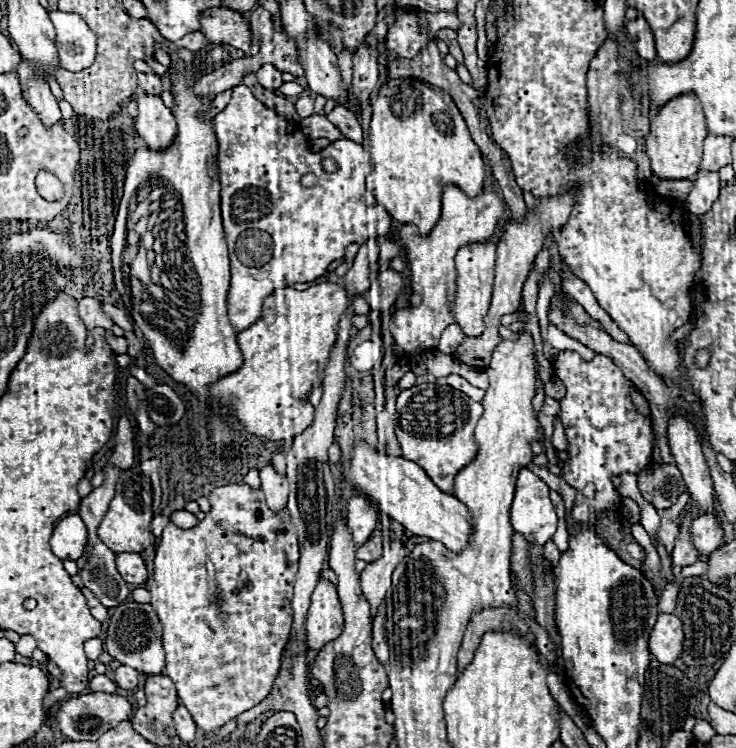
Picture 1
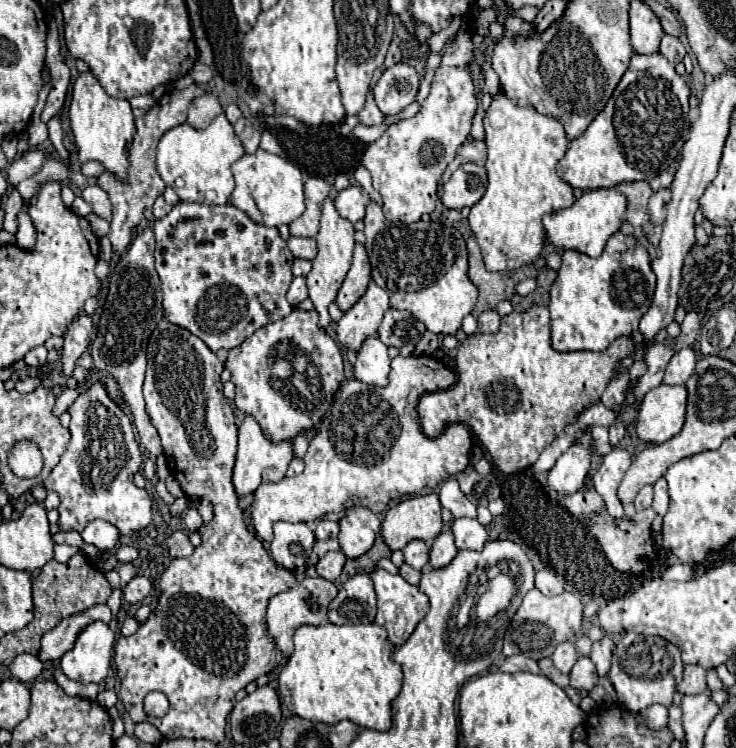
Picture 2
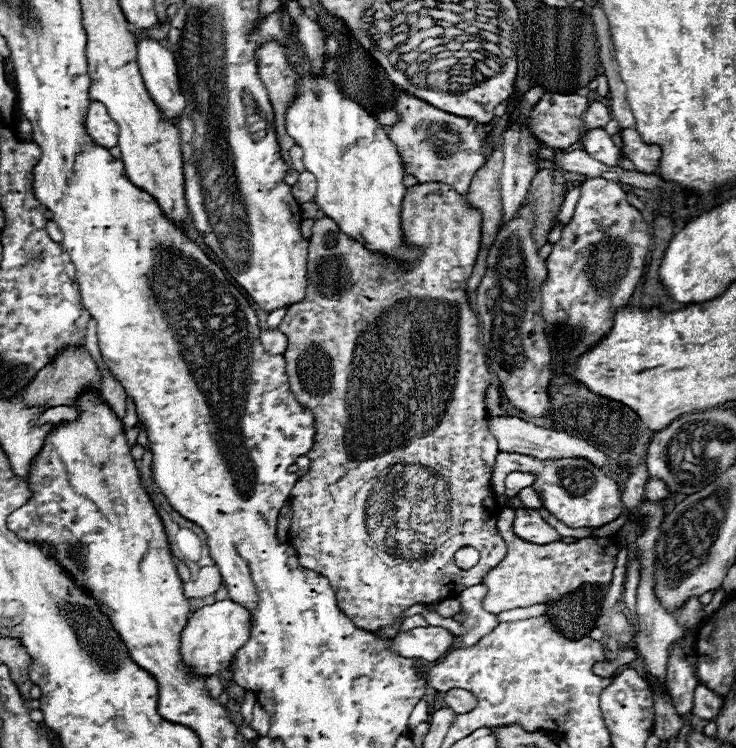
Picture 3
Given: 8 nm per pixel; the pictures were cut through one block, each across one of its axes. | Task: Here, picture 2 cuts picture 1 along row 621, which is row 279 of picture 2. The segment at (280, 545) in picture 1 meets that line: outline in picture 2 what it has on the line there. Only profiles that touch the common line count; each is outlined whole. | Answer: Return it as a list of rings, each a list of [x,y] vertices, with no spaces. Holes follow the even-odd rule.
[[[178,202],[166,218],[154,222],[156,236],[156,272],[162,282],[164,318],[176,326],[190,330],[204,340],[212,350],[232,350],[240,346],[252,332],[268,322],[282,320],[292,312],[286,300],[288,286],[292,282],[292,260],[286,240],[278,234],[278,228],[256,224],[246,212],[240,212],[234,204],[190,204]]]

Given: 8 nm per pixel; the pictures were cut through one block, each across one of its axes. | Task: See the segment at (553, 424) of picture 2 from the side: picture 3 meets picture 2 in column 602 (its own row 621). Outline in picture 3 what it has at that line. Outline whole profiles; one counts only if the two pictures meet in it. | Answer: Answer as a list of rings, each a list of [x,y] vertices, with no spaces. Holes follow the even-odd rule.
[[[424,182],[424,184],[416,184],[416,186],[408,188],[408,192],[402,200],[402,212],[400,212],[400,226],[402,226],[404,242],[410,246],[426,246],[426,248],[424,248],[418,264],[412,270],[402,270],[402,266],[398,262],[390,262],[382,254],[370,252],[360,242],[348,238],[344,232],[340,232],[340,226],[332,218],[324,216],[324,218],[316,220],[312,226],[312,236],[310,236],[306,298],[302,302],[290,306],[280,324],[280,332],[284,332],[288,336],[288,348],[284,352],[284,360],[286,360],[286,372],[290,376],[292,392],[294,392],[296,400],[314,414],[314,424],[316,424],[316,440],[306,454],[310,458],[310,470],[294,484],[294,488],[290,492],[292,522],[290,522],[288,542],[298,552],[298,562],[304,568],[314,570],[330,580],[334,596],[338,598],[336,600],[338,608],[352,620],[352,624],[356,624],[356,628],[362,628],[362,630],[374,630],[374,628],[388,626],[400,612],[404,612],[406,608],[410,608],[414,604],[430,604],[434,600],[456,596],[464,588],[470,588],[472,584],[480,584],[484,574],[506,556],[506,544],[498,536],[498,528],[496,528],[500,506],[490,488],[492,464],[500,450],[496,446],[494,436],[488,432],[488,412],[484,408],[484,390],[496,380],[496,376],[490,372],[490,368],[486,364],[486,354],[480,346],[478,318],[472,312],[472,308],[468,304],[468,296],[466,296],[466,284],[468,284],[468,278],[472,276],[472,268],[474,268],[474,262],[476,262],[476,256],[480,250],[480,222],[482,222],[480,212],[472,210],[468,206],[466,198],[458,196],[446,184]],[[394,464],[420,464],[420,466],[432,470],[432,474],[442,478],[442,484],[436,484],[436,488],[434,488],[436,492],[430,494],[432,498],[434,496],[438,498],[432,502],[440,502],[440,506],[442,506],[442,536],[372,536],[372,530],[368,530],[368,514],[364,508],[366,500],[362,498],[358,502],[356,496],[366,486],[364,482],[388,474],[388,468],[392,468]],[[464,546],[472,546],[480,552],[480,562],[470,570],[458,568],[456,560],[454,560],[456,550],[460,550]]]

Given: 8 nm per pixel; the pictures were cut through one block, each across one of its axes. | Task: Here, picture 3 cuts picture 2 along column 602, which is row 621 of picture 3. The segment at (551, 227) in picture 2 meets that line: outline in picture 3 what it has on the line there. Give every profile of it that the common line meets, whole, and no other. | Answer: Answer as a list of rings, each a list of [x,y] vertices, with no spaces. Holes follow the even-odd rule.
[[[222,600],[204,606],[190,616],[182,632],[182,640],[180,640],[182,660],[186,666],[190,666],[194,674],[202,678],[214,676],[230,666],[236,650],[242,648],[244,642],[248,640],[248,632],[250,632],[250,612],[244,606],[232,600]]]

